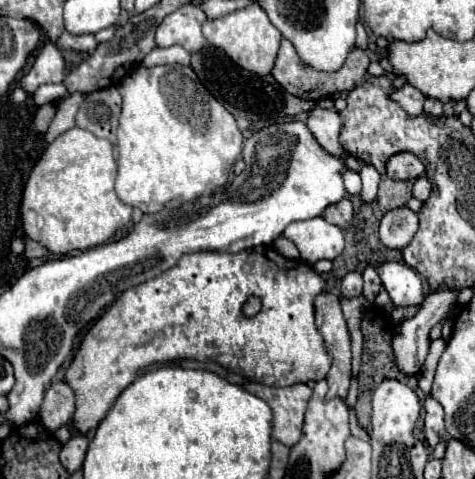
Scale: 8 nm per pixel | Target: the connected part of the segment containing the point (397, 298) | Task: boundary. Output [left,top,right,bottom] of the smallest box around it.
[377,261,425,307]

